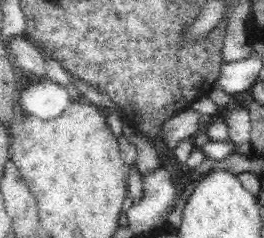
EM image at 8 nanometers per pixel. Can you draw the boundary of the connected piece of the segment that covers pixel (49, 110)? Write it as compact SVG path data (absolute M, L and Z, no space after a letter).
M47 73L41 77L21 77L16 96L21 116L42 120L52 120L61 115L71 103L70 99L67 88L55 83Z

